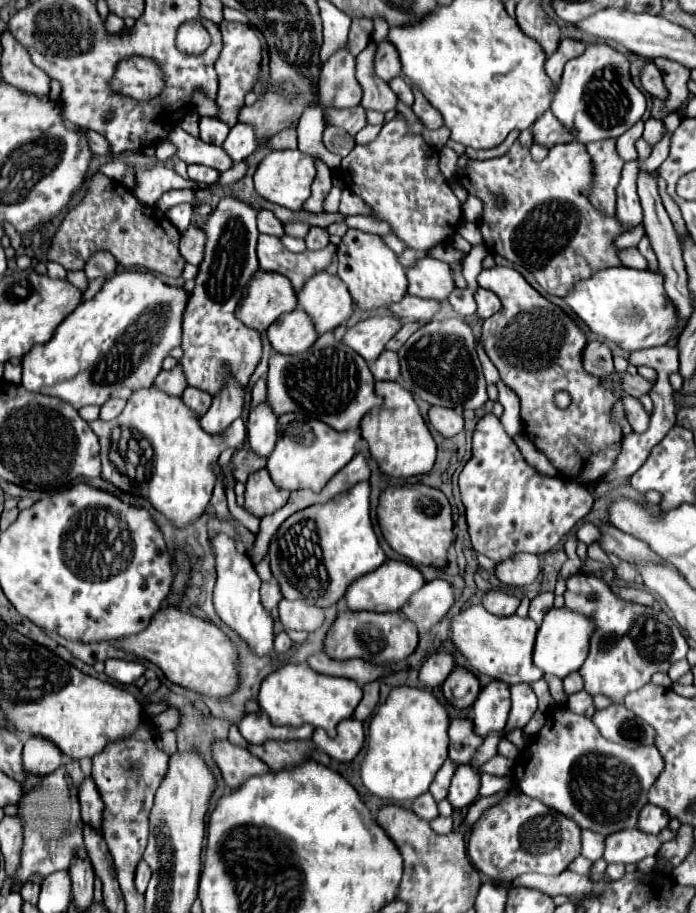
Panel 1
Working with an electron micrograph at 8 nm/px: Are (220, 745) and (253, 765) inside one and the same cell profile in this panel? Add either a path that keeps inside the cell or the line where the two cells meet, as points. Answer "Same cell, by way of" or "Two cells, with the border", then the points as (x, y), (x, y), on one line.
Same cell, by way of (240, 757)

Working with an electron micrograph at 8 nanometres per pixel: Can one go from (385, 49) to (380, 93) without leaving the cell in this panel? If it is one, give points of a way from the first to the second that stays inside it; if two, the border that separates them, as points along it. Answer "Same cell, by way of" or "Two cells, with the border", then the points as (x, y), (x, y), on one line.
Two cells, with the border (376, 44), (376, 51), (374, 54), (374, 72), (375, 75), (377, 75), (377, 77), (380, 77), (383, 81), (386, 81), (389, 84)

